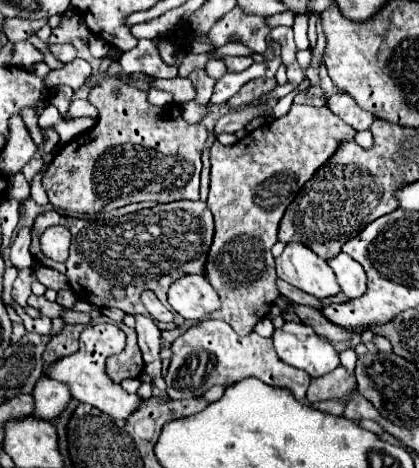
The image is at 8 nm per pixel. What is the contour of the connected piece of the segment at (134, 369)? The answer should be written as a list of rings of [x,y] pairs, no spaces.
[[[123,324],[123,332],[127,334],[127,346],[123,350],[123,368],[107,368],[107,376],[117,384],[125,378],[139,378],[143,372],[143,358],[137,344],[137,332]]]

